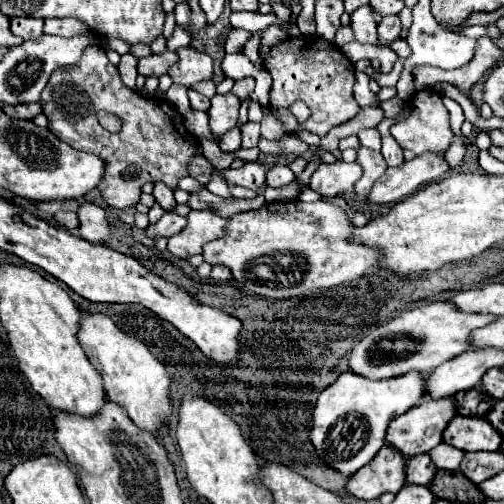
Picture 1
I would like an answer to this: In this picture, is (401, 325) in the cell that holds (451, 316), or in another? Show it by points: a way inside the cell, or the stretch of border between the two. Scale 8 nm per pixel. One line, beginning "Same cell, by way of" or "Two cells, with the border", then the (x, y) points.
Same cell, by way of (426, 328)

